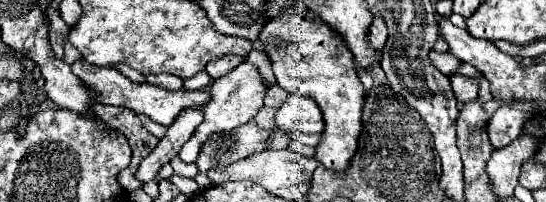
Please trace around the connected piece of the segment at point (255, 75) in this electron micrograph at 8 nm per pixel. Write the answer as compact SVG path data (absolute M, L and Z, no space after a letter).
M242 62L232 72L228 72L222 78L218 78L216 82L212 82L210 94L212 94L212 100L206 104L204 122L196 128L196 132L192 134L192 138L178 152L178 156L180 156L182 162L196 162L202 146L206 144L206 140L212 134L228 134L234 128L250 122L256 116L256 112L262 108L262 100L266 96L266 86L264 86L264 82L260 78L258 68L252 66L252 64L248 64L248 62Z

